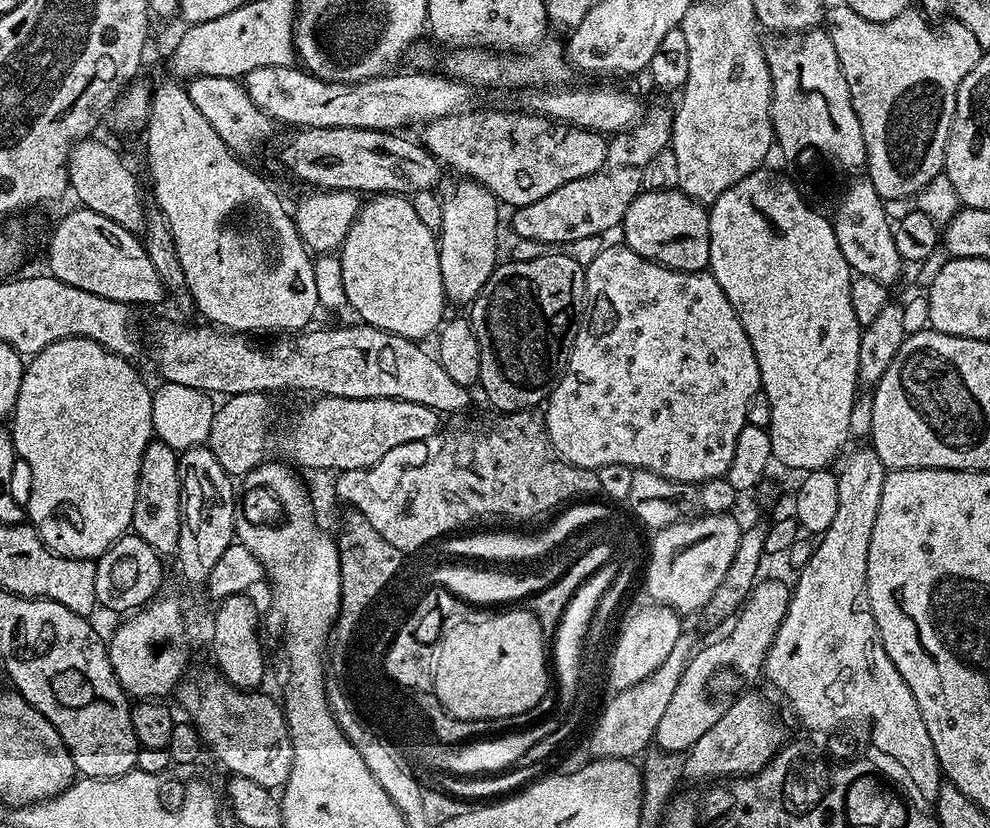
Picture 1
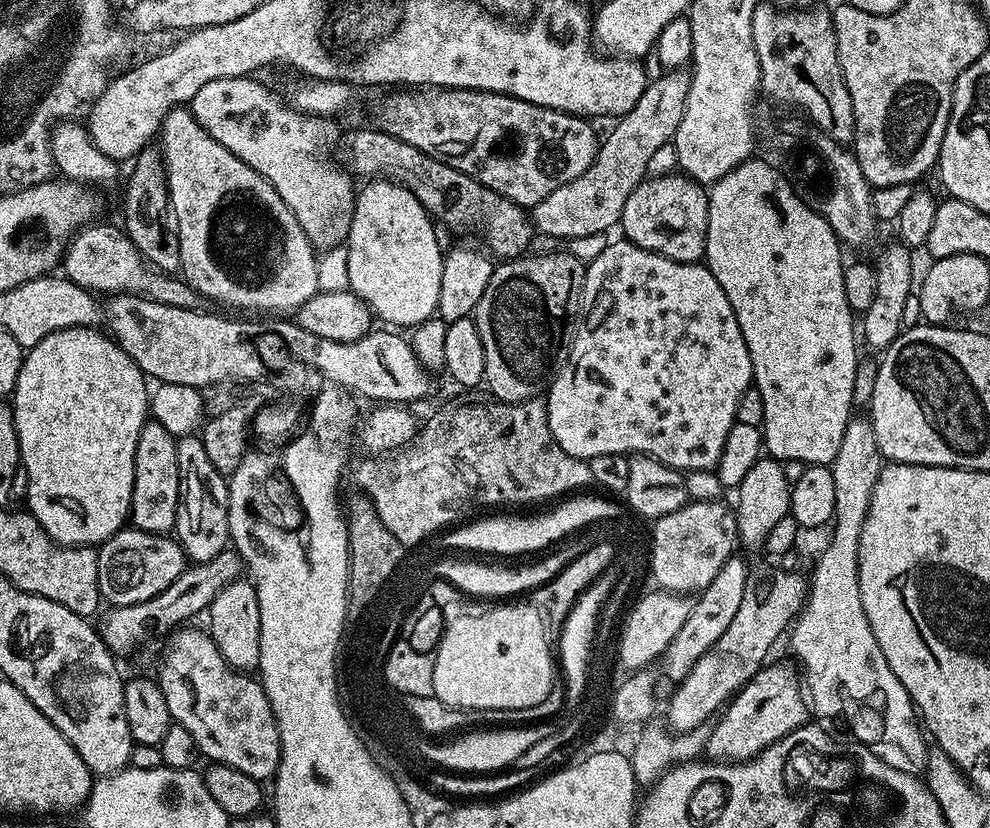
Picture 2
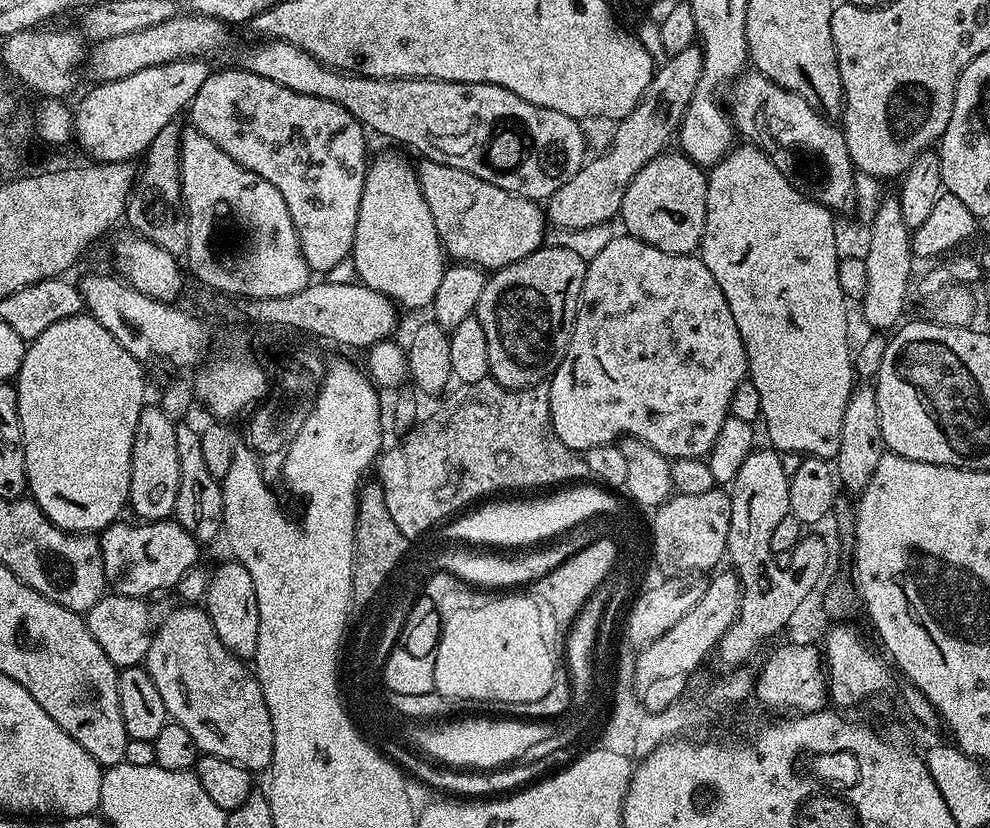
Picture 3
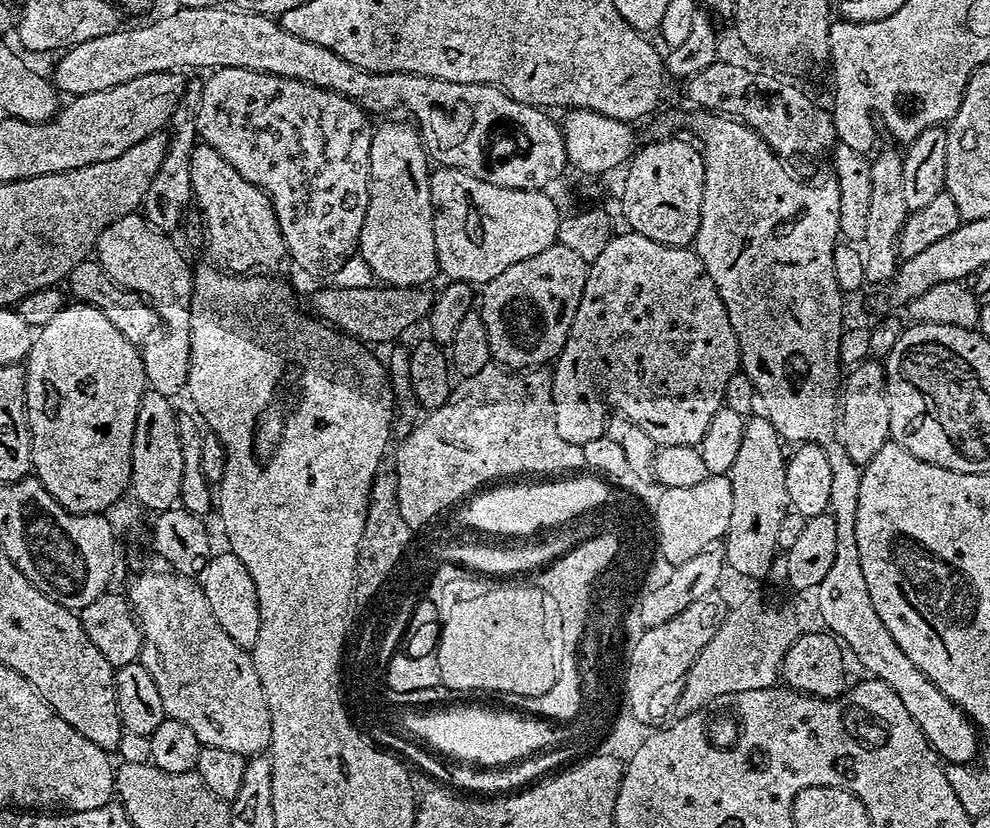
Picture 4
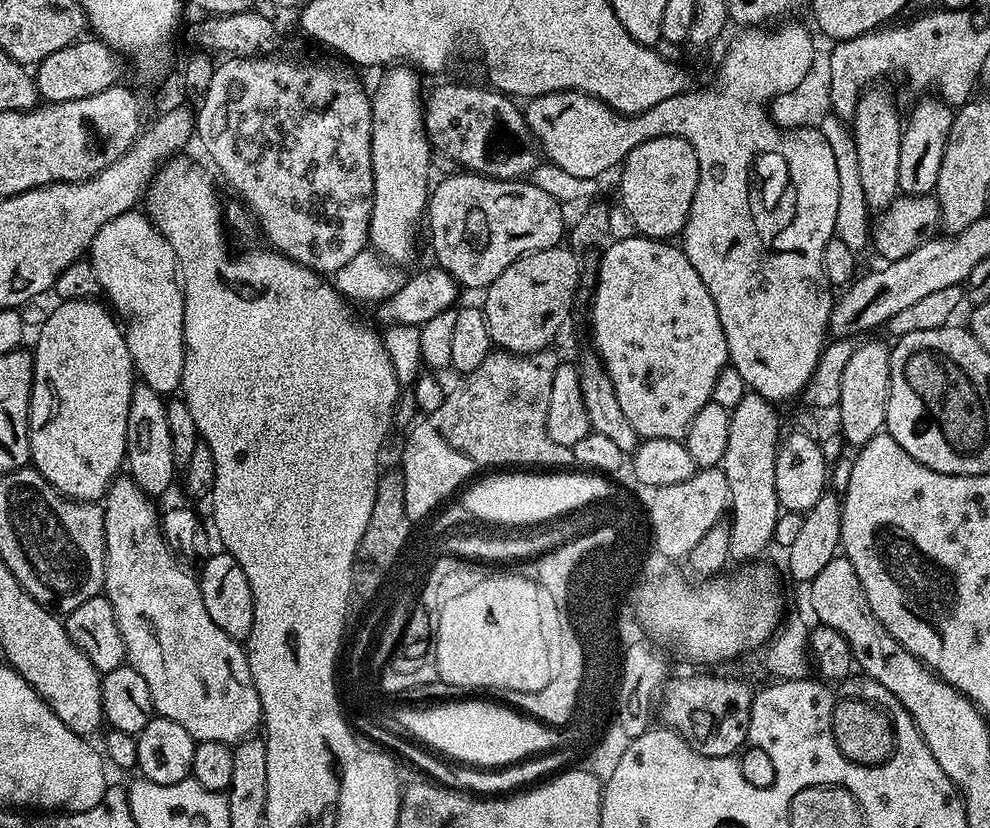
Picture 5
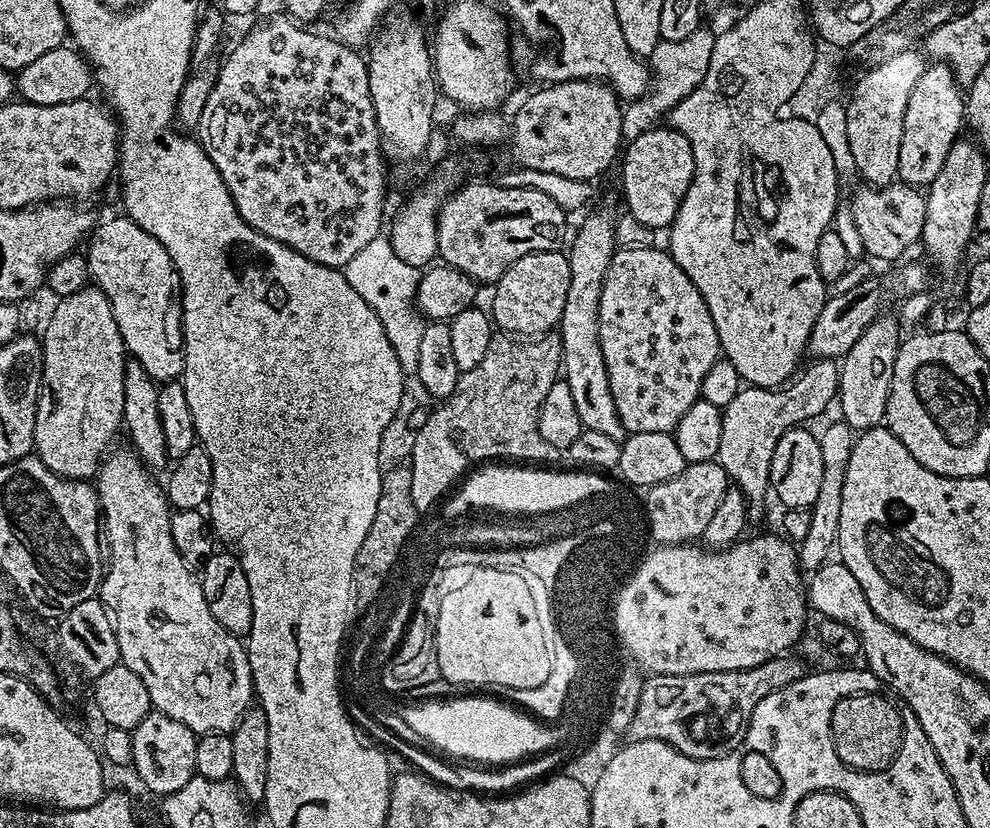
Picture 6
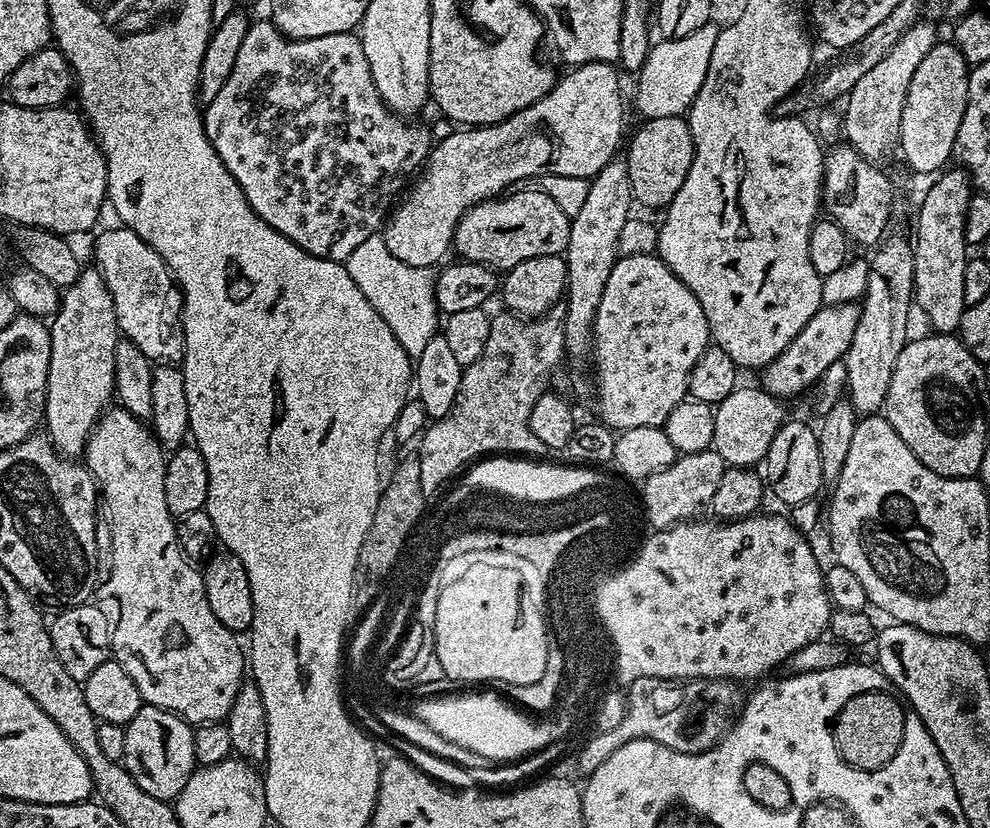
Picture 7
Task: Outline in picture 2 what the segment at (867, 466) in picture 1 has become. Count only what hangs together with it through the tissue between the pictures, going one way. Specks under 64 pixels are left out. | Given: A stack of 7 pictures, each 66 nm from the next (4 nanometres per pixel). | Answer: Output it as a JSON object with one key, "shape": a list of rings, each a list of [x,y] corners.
{"shape":[[[871,419],[849,420],[842,442],[836,445],[836,456],[830,467],[834,474],[836,511],[831,525],[832,537],[824,553],[816,560],[804,607],[790,628],[795,663],[802,669],[802,680],[815,715],[817,712],[825,718],[836,718],[844,708],[844,700],[872,700],[877,696],[884,707],[882,720],[888,726],[888,744],[892,748],[900,748],[906,759],[920,766],[928,754],[929,745],[924,744],[926,736],[916,705],[906,686],[902,686],[894,670],[890,670],[886,654],[882,654],[882,646],[878,646],[874,630],[870,630],[858,586],[858,538],[862,538],[862,522],[866,522],[868,517],[870,498],[882,467],[878,438],[874,438]]]}

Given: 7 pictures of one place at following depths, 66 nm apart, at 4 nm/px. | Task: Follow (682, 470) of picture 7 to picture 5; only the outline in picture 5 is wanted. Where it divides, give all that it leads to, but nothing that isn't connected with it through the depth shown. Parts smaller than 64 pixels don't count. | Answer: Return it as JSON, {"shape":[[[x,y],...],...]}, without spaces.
{"shape":[[[723,467],[701,468],[686,482],[651,489],[652,501],[646,504],[647,521],[654,548],[664,556],[687,557],[694,545],[706,535],[710,526],[722,519],[730,508],[730,493]]]}

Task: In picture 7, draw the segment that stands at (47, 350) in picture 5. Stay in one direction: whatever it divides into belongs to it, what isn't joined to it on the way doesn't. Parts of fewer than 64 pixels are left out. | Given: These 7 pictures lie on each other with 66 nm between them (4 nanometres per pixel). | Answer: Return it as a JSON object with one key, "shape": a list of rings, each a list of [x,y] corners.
{"shape":[[[85,267],[74,286],[63,289],[60,308],[50,320],[50,331],[50,370],[42,424],[48,427],[46,436],[52,447],[61,456],[76,458],[83,453],[93,426],[109,407],[116,390],[114,346],[118,329],[114,298],[97,267]]]}

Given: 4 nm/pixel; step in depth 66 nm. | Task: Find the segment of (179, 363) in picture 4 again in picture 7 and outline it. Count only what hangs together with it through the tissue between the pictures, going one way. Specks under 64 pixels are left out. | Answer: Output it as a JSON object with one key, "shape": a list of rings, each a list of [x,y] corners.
{"shape":[[[115,226],[104,231],[94,248],[97,267],[114,298],[119,333],[155,363],[181,363],[184,357],[184,334],[180,324],[183,296],[164,259],[129,228]]]}

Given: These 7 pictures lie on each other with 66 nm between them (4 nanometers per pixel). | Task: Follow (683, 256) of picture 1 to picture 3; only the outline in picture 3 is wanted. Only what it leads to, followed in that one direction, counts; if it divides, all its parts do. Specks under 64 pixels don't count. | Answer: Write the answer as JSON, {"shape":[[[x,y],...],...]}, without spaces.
{"shape":[[[665,150],[646,162],[638,174],[626,186],[619,219],[624,220],[623,231],[630,236],[636,236],[642,242],[675,256],[690,256],[699,249],[700,240],[704,236],[706,226],[706,198],[708,178],[705,169],[695,164],[691,158],[679,150]]]}

